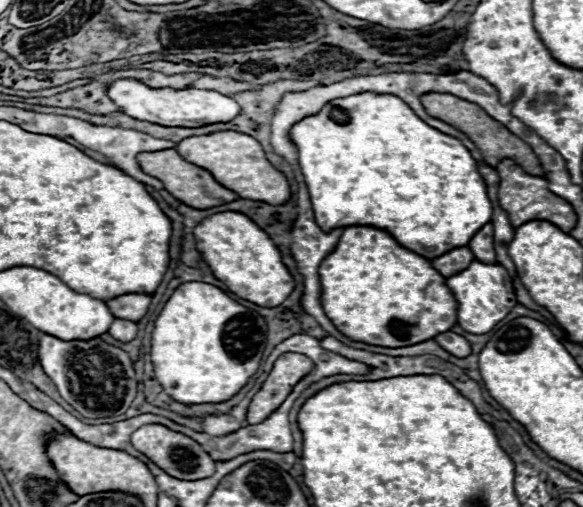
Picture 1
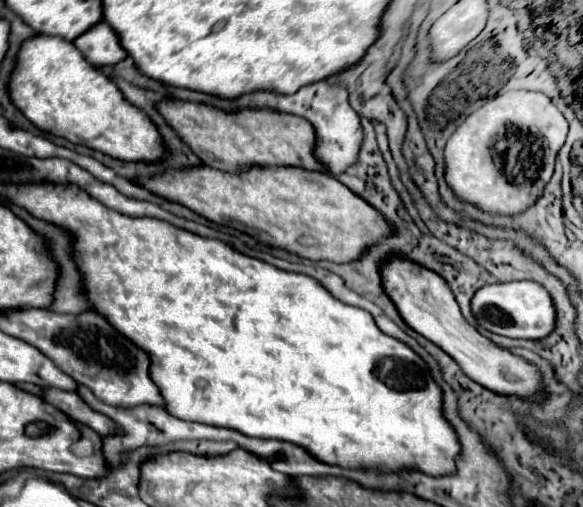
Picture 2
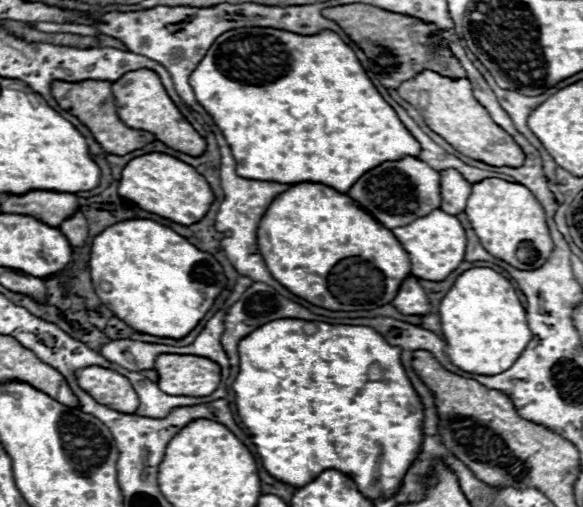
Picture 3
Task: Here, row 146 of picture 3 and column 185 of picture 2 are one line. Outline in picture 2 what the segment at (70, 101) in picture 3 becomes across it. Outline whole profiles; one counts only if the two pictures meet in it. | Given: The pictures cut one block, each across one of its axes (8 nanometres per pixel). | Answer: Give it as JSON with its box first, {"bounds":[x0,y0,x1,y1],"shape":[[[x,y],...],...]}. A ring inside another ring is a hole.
{"bounds":[158,100,326,172],"shape":[[[168,100],[158,108],[206,166],[224,172],[242,172],[254,166],[298,166],[312,172],[326,172],[324,164],[314,156],[316,130],[300,116],[250,108],[230,114],[214,106],[182,100]]]}

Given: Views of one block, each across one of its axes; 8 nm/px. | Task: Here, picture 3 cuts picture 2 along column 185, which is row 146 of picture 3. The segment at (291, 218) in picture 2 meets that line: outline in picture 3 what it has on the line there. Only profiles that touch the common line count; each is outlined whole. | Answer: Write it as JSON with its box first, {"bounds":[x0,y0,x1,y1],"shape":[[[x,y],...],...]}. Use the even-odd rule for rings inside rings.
{"bounds":[112,68,206,156],"shape":[[[148,68],[126,72],[120,80],[112,82],[112,92],[114,92],[118,116],[122,118],[122,122],[126,126],[152,132],[166,146],[170,146],[174,150],[180,150],[184,154],[190,154],[190,156],[200,156],[206,150],[206,140],[180,114],[176,104],[166,94],[166,90],[164,90],[156,72],[152,72]]]}

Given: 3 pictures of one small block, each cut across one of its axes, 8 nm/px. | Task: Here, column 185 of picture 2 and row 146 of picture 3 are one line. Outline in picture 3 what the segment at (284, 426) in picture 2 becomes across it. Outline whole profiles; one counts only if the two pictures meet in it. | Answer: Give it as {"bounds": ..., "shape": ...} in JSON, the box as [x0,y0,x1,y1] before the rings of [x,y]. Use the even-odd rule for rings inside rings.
{"bounds":[188,26,420,192],"shape":[[[262,26],[232,28],[214,40],[188,82],[196,102],[214,118],[232,148],[236,174],[248,180],[322,182],[338,192],[348,192],[366,170],[386,160],[420,154],[420,144],[374,88],[354,50],[332,30],[300,36]]]}

